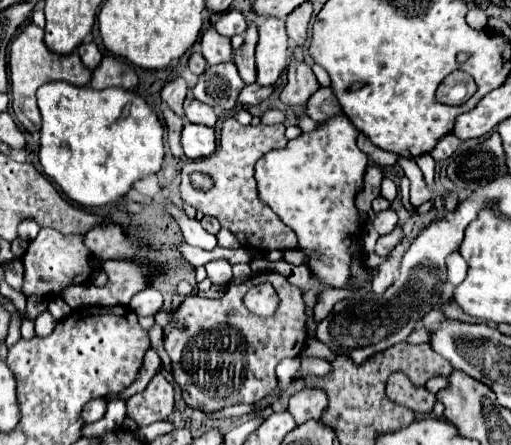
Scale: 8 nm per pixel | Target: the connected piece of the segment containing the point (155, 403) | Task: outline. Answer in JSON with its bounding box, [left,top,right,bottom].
[126,374,174,426]

